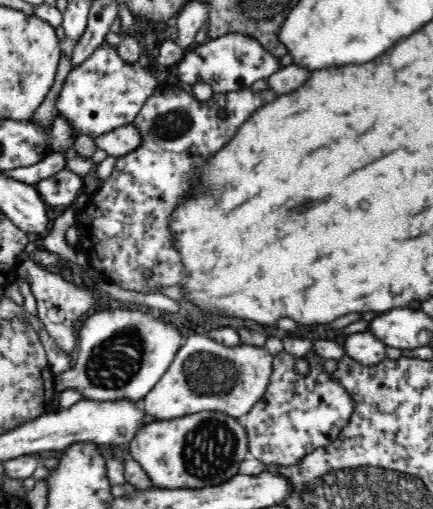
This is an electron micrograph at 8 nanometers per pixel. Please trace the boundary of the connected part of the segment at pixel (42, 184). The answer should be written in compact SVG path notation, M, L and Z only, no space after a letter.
M71 169L60 170L57 174L35 184L45 204L61 208L69 208L69 204L77 198L77 192L82 186L83 178Z

